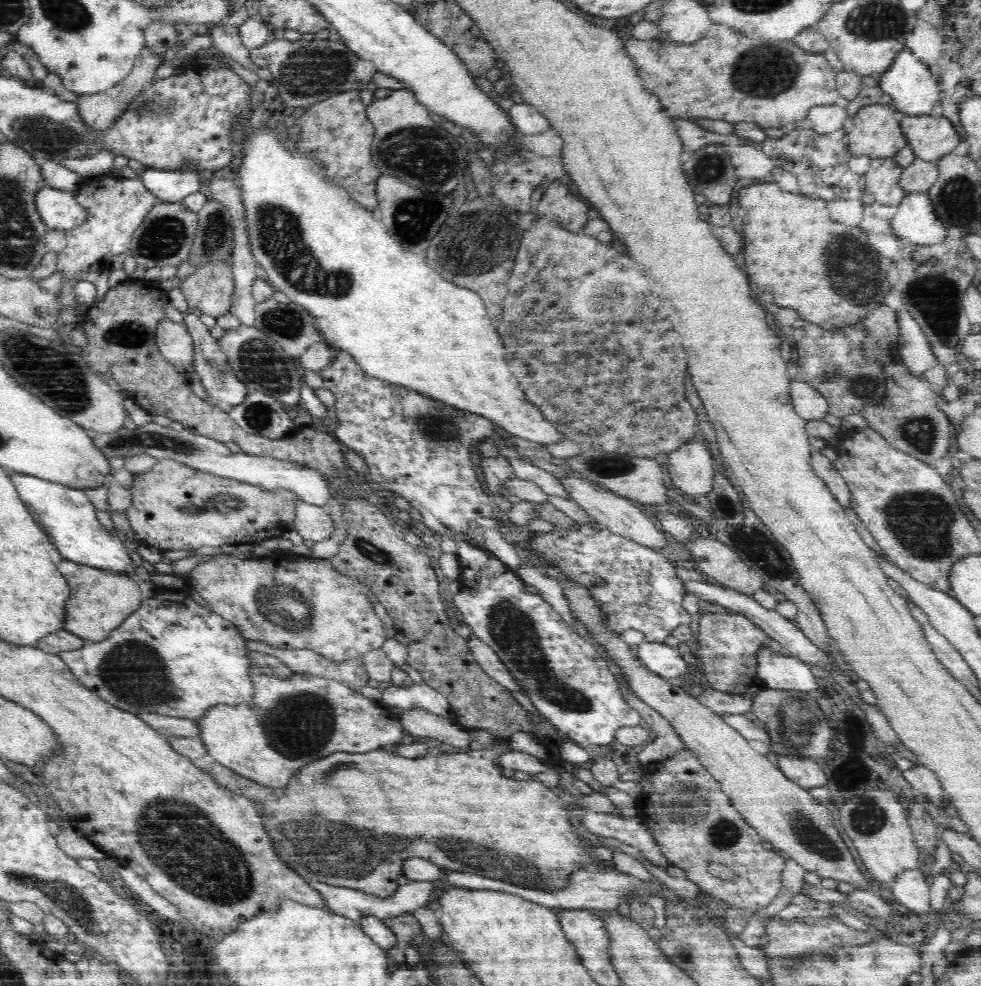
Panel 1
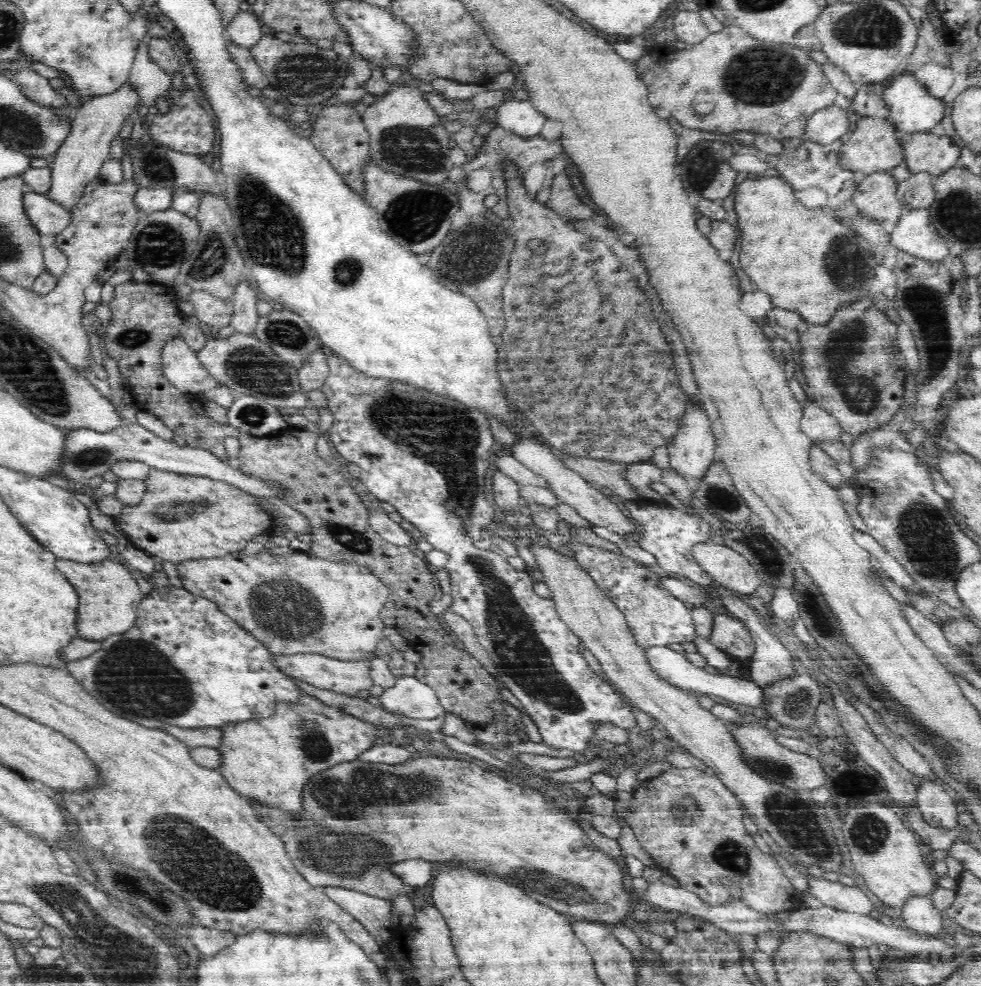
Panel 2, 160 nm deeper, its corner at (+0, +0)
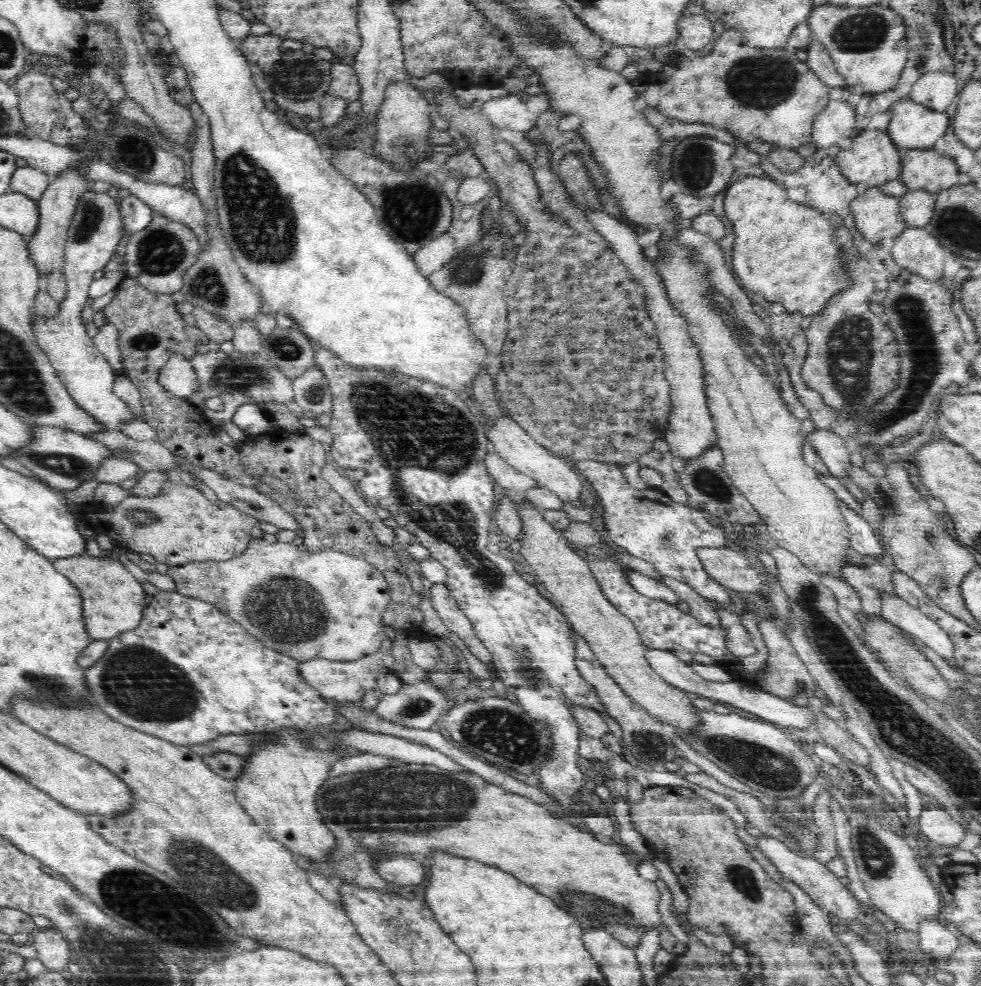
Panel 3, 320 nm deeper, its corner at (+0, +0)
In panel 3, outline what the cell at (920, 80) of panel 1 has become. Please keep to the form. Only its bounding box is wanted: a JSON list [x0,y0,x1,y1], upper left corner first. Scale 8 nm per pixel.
[886,94,950,151]

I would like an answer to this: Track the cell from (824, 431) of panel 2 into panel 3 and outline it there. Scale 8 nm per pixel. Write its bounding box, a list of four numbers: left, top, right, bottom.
[805,428,851,478]

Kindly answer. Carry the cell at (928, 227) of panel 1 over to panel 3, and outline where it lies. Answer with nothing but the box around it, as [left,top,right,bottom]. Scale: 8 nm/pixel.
[890,227,947,281]

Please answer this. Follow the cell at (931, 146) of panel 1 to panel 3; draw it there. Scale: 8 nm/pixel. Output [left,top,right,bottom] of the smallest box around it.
[901,147,958,194]

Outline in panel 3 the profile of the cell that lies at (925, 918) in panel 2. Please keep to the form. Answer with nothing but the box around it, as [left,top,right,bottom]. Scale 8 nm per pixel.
[917,917,961,959]

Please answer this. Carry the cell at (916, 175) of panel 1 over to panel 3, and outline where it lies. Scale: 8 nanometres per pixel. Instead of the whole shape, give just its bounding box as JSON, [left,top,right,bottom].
[900,190,937,227]

